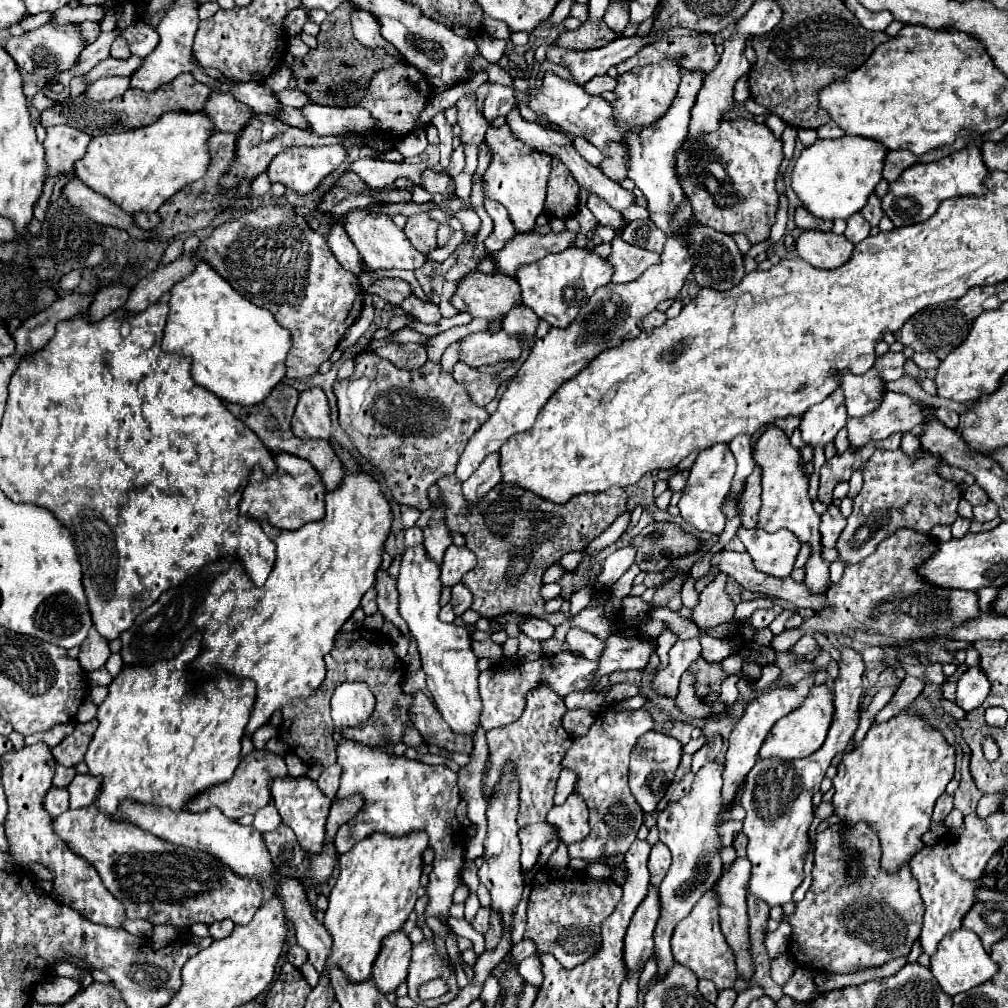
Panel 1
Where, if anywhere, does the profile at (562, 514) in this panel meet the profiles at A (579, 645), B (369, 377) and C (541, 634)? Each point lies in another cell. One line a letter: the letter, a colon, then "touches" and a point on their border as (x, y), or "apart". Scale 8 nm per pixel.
A: touches (588, 632)
B: touches (443, 475)
C: touches (543, 618)

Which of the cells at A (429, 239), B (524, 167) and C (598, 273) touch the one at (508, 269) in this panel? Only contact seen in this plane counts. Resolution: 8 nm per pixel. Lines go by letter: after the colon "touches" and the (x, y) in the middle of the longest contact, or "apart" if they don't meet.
A: apart
B: touches (524, 232)
C: touches (541, 258)

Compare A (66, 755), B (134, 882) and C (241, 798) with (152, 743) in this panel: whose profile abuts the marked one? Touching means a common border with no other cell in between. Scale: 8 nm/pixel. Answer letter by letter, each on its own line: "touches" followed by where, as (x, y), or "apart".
A: touches (91, 738)
B: touches (101, 811)
C: touches (213, 786)

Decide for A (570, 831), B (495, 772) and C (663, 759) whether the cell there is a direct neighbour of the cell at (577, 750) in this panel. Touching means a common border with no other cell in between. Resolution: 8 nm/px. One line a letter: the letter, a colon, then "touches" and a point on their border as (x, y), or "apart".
A: touches (588, 817)
B: touches (566, 752)
C: touches (628, 773)

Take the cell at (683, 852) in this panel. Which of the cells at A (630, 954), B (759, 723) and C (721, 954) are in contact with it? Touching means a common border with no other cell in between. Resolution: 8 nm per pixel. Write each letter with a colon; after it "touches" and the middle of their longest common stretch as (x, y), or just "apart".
A: touches (657, 920)
B: touches (722, 785)
C: touches (680, 920)

